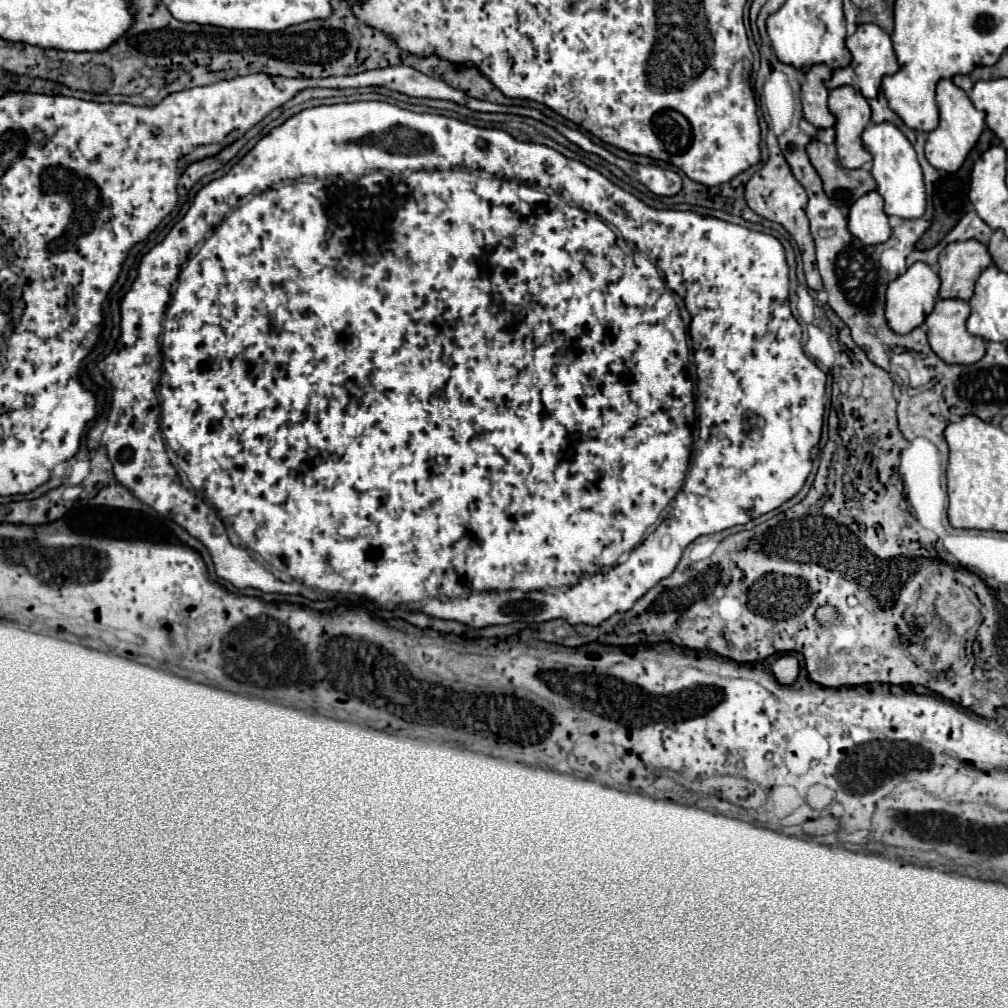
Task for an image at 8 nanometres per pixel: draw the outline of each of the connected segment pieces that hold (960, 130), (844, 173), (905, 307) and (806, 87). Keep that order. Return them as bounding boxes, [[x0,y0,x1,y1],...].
[[925,79,985,173],[807,139,875,207],[885,261,941,335],[801,73,835,129]]

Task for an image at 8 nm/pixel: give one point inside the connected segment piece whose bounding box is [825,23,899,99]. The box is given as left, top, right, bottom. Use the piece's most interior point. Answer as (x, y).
(873, 57)

